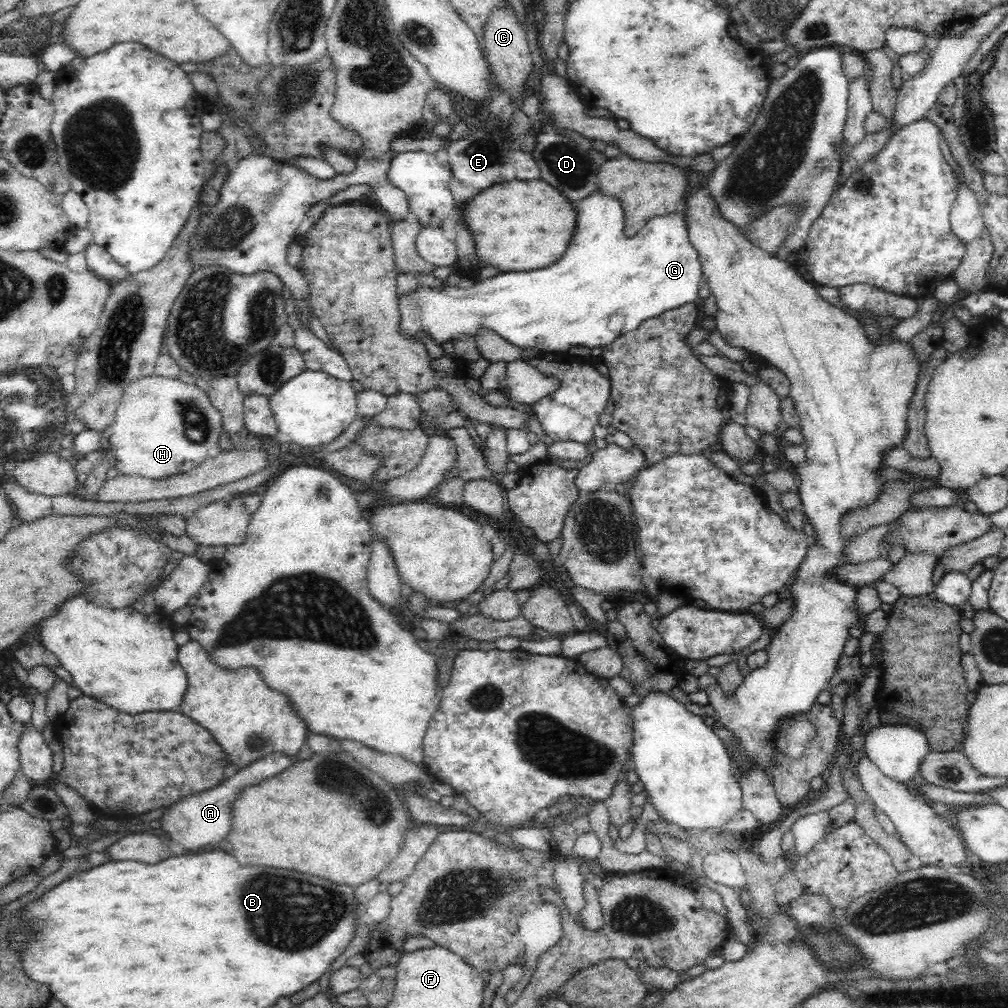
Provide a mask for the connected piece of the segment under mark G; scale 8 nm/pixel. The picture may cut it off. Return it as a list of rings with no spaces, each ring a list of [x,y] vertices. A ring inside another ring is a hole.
[[[596,190],[590,196],[585,197],[582,202],[578,202],[574,208],[576,208],[576,232],[572,234],[572,244],[564,250],[564,256],[556,264],[550,264],[550,268],[540,268],[540,270],[530,270],[530,272],[500,272],[500,274],[496,274],[496,276],[492,276],[488,280],[474,282],[468,288],[462,288],[459,284],[451,286],[448,282],[446,286],[434,289],[417,285],[414,291],[398,295],[398,308],[400,311],[399,329],[413,341],[420,341],[423,344],[424,338],[432,338],[436,345],[440,347],[449,341],[454,344],[455,341],[462,337],[476,340],[476,336],[482,330],[488,330],[498,334],[508,343],[518,347],[518,349],[534,349],[538,354],[554,353],[566,356],[569,348],[572,346],[586,346],[586,348],[591,349],[599,346],[605,347],[610,343],[614,343],[625,333],[636,330],[644,320],[660,316],[663,312],[668,312],[674,308],[680,308],[681,305],[694,303],[698,296],[703,273],[699,265],[699,253],[692,246],[691,240],[688,240],[686,205],[683,205],[675,213],[656,218],[655,223],[642,228],[634,237],[628,237],[624,232],[624,211],[616,197],[609,197],[607,194],[602,194]]]

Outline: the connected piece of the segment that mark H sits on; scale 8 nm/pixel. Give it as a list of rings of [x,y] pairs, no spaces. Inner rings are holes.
[[[158,375],[128,384],[114,422],[101,434],[100,453],[118,473],[160,480],[188,472],[208,458],[222,433],[222,417],[196,384]]]

